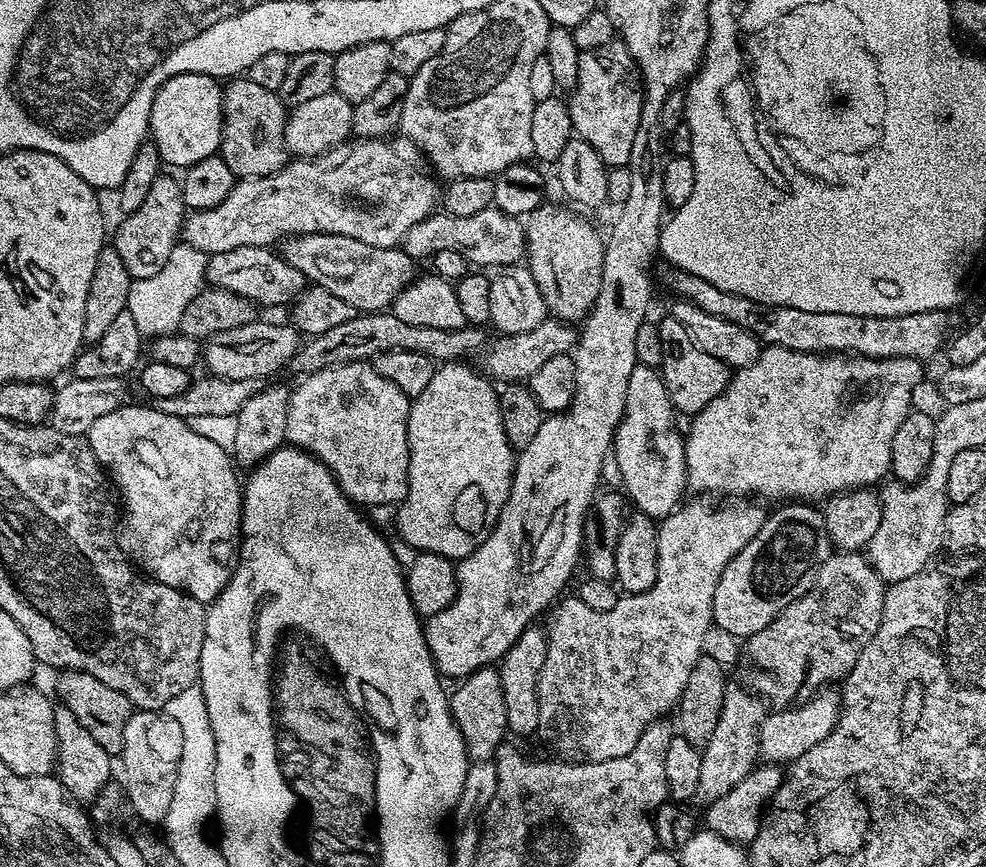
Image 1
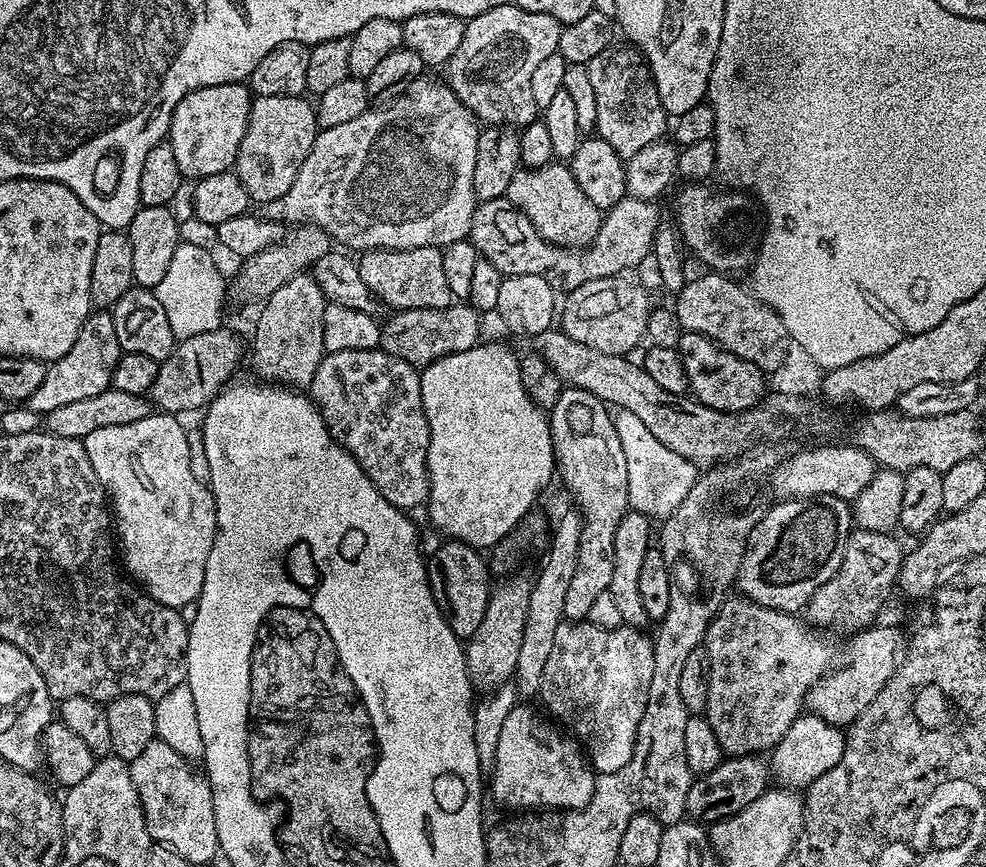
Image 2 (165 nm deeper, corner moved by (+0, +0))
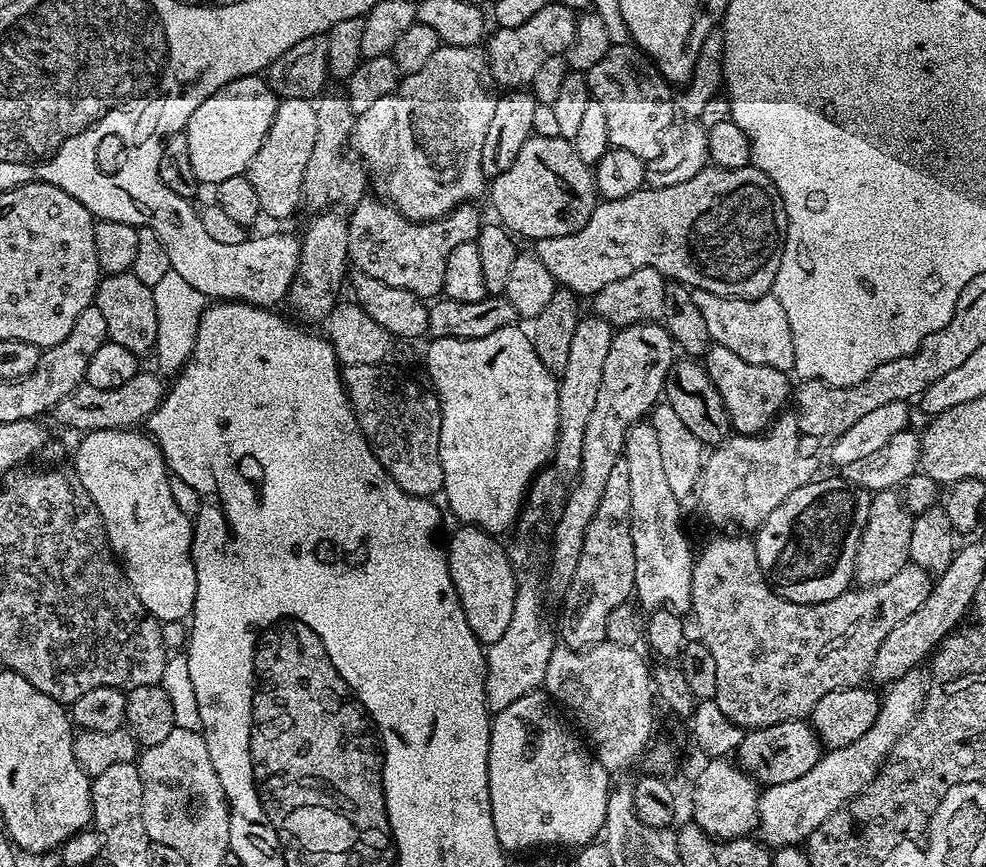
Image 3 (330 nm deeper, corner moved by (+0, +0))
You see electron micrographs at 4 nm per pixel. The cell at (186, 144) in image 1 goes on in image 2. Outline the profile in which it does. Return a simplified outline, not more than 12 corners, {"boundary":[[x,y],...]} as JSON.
{"boundary":[[240,82],[172,109],[166,137],[181,177],[229,171],[251,109]]}

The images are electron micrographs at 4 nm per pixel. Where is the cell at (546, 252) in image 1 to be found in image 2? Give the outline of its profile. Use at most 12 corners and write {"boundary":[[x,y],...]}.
{"boundary":[[564,162],[517,171],[506,198],[560,248],[583,250],[596,208]]}

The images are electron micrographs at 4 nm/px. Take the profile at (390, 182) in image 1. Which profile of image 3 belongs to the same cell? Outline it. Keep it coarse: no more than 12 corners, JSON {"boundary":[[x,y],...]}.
{"boundary":[[442,46],[355,117],[371,191],[437,220],[485,191],[497,97]]}

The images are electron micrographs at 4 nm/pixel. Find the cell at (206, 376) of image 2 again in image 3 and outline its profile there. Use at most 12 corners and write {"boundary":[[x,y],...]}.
{"boundary":[[147,370],[126,386],[85,382],[56,404],[76,434],[147,421],[166,384]]}

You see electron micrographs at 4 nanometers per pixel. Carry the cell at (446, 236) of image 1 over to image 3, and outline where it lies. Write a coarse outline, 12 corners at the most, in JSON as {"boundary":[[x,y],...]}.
{"boundary":[[755,166],[600,200],[534,255],[580,298],[639,268],[757,300],[786,210]]}

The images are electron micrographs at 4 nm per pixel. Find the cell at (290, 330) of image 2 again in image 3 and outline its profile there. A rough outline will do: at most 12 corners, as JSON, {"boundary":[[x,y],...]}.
{"boundary":[[325,210],[300,240],[291,315],[327,320],[350,268],[348,222]]}

